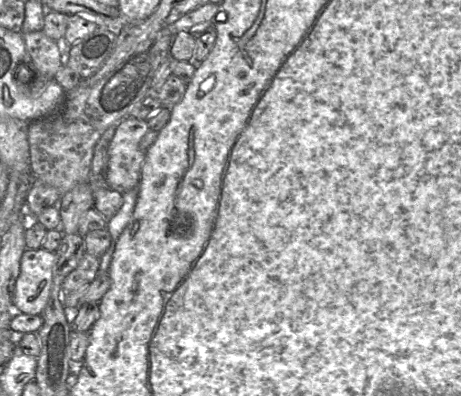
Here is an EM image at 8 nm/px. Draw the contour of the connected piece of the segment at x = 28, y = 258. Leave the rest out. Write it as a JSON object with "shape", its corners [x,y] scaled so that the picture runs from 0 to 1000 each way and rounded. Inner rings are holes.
{"shape":[[[91,624],[54,629],[26,747],[35,788],[91,795],[113,725],[119,662],[119,636]]]}

